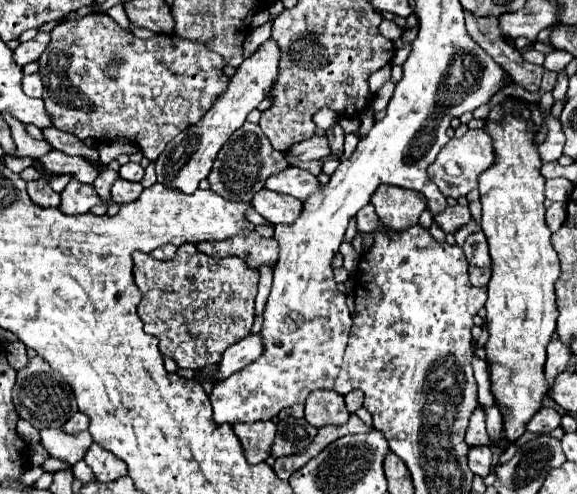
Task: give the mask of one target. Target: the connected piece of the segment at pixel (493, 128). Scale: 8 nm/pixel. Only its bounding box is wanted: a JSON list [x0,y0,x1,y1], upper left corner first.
[480,98,560,444]

